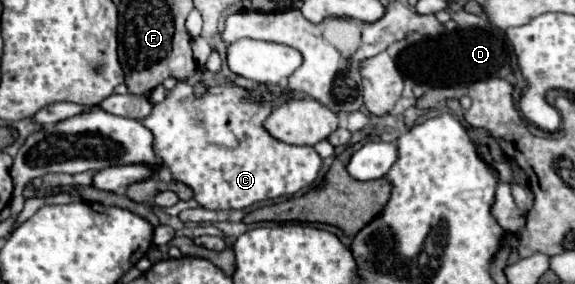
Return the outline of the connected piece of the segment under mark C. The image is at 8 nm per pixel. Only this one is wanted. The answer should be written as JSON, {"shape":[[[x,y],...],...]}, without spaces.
{"shape":[[[180,81],[176,85],[176,89],[168,91],[168,97],[162,101],[162,103],[156,103],[154,105],[154,111],[150,113],[150,117],[146,117],[142,123],[154,133],[154,151],[158,153],[158,157],[162,157],[164,161],[164,169],[159,174],[159,178],[164,181],[182,181],[186,183],[192,191],[194,191],[194,199],[198,201],[200,207],[204,209],[246,209],[254,203],[262,203],[262,201],[274,201],[278,197],[290,197],[294,193],[298,193],[300,189],[312,185],[322,169],[322,157],[316,153],[314,147],[298,147],[298,145],[288,145],[288,143],[282,143],[278,141],[276,137],[272,137],[266,129],[264,129],[264,121],[266,117],[272,113],[270,105],[250,105],[248,101],[244,101],[244,89],[238,87],[238,85],[232,85],[232,83],[220,83],[220,85],[212,85],[208,87],[208,95],[202,97],[202,99],[196,99],[194,93],[192,93],[192,85],[188,85],[186,81]]]}

